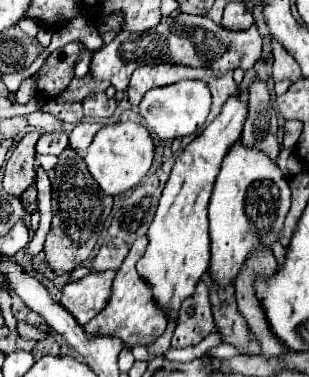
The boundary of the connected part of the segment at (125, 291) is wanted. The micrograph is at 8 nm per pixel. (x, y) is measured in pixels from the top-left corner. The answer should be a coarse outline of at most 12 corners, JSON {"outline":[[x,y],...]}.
{"outline":[[136,239],[108,305],[84,325],[88,337],[150,345],[168,319],[136,275]]}

